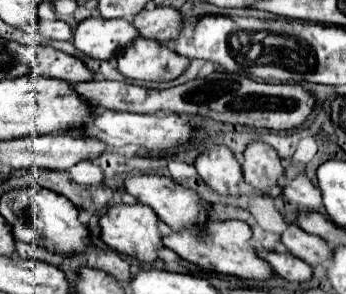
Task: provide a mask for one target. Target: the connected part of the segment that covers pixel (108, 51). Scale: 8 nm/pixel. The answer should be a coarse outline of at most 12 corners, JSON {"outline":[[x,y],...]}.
{"outline":[[87,18],[73,46],[109,60],[137,36],[125,18]]}

